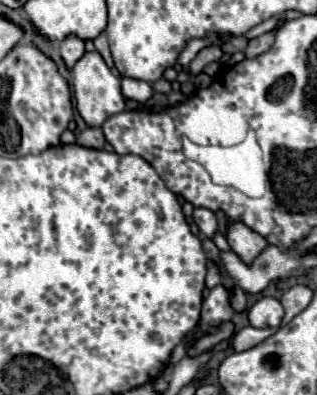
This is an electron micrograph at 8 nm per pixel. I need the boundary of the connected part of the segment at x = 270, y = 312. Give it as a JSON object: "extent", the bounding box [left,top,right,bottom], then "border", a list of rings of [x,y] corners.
{"extent":[248,298,284,328],"border":[[[260,298],[248,310],[248,318],[254,328],[278,328],[282,316],[284,316],[284,308],[276,298]]]}

